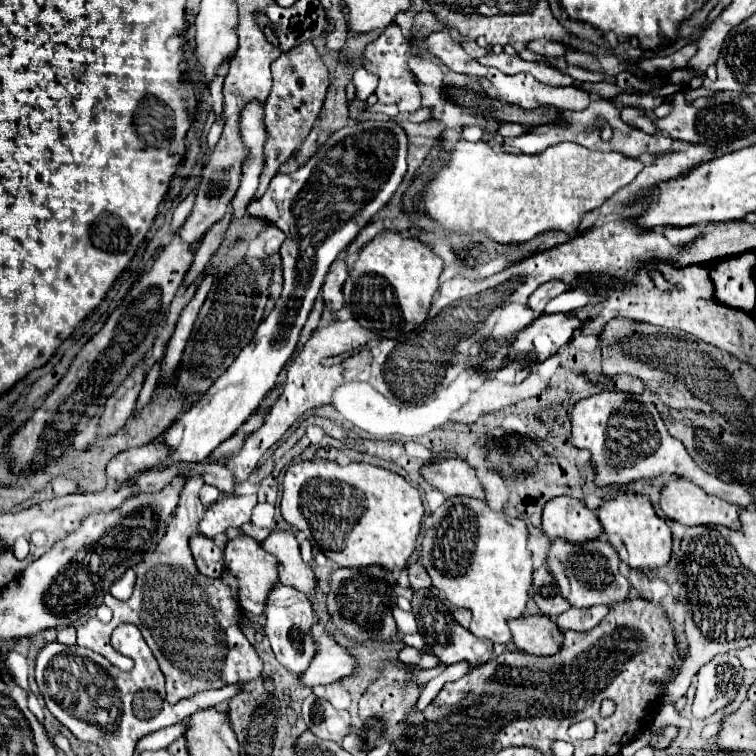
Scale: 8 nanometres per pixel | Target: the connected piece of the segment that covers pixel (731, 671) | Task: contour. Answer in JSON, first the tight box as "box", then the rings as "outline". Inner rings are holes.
{"box":[692,654,744,718],"outline":[[[718,654],[698,672],[698,688],[692,704],[696,718],[708,718],[728,706],[742,684],[744,670],[734,654]]]}

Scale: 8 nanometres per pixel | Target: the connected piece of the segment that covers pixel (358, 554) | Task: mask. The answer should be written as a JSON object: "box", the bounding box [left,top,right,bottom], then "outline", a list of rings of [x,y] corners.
{"box":[282,460,424,572],"outline":[[[310,460],[292,464],[284,476],[284,494],[282,494],[282,516],[296,530],[304,532],[316,552],[322,552],[328,560],[346,568],[368,568],[382,566],[388,572],[404,570],[408,558],[416,550],[420,522],[424,516],[424,506],[420,492],[406,482],[402,476],[376,468],[372,464],[352,462],[340,466],[328,460]]]}

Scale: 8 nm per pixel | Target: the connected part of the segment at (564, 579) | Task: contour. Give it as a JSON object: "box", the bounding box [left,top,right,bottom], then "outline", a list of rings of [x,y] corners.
{"box":[548,540,630,608],"outline":[[[552,540],[548,554],[548,568],[556,576],[560,592],[576,608],[588,608],[594,604],[622,602],[630,592],[630,582],[620,574],[618,552],[606,540],[592,540],[588,544],[568,544],[564,540]]]}

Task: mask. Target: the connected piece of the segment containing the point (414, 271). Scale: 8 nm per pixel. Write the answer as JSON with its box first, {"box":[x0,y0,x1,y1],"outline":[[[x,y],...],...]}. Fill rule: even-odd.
{"box":[344,232,444,338],"outline":[[[382,232],[382,236],[370,240],[358,260],[354,262],[354,268],[348,274],[348,280],[344,284],[344,306],[352,310],[352,316],[364,326],[366,330],[374,332],[380,338],[400,338],[402,334],[412,332],[418,328],[430,310],[432,296],[440,288],[440,274],[444,270],[444,260],[434,254],[432,248],[422,244],[418,238],[402,238],[398,232]]]}

